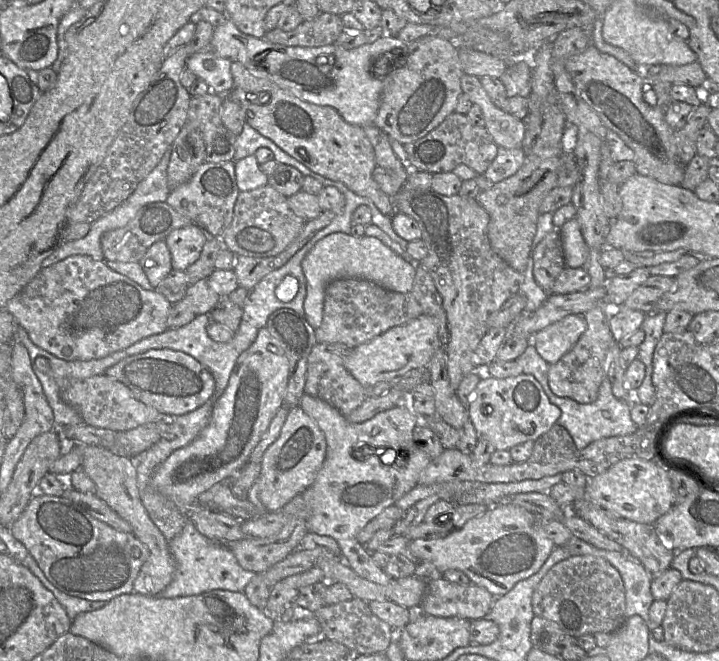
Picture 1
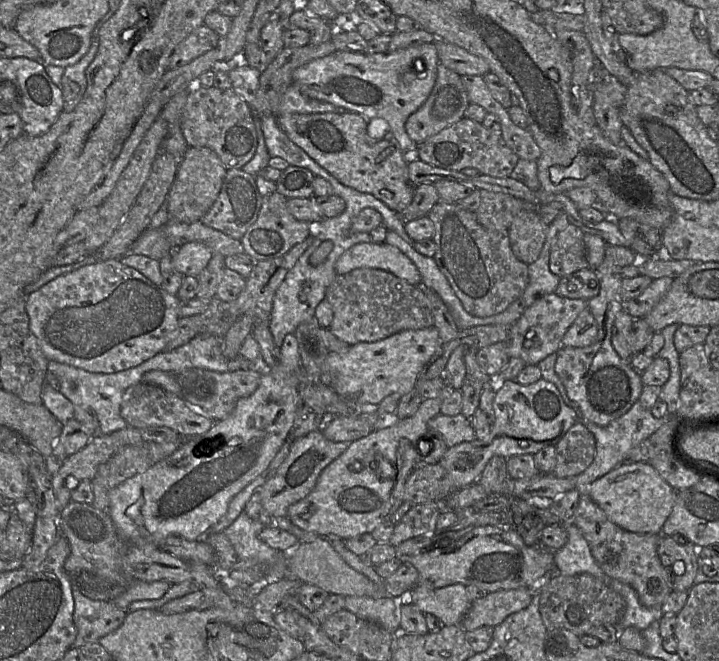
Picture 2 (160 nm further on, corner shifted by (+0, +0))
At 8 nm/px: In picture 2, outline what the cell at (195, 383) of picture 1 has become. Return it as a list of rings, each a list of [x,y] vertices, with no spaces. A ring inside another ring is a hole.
[[[257,366],[248,370],[226,373],[192,368],[177,373],[175,380],[179,386],[178,395],[184,399],[193,411],[206,415],[214,421],[220,421],[233,412],[240,399],[254,393],[264,372],[263,369]]]

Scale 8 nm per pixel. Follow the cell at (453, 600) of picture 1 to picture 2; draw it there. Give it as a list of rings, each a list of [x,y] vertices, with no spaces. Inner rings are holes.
[[[534,587],[488,592],[486,596],[472,602],[461,621],[461,626],[465,631],[483,626],[494,628],[509,615],[528,607],[533,595]]]

